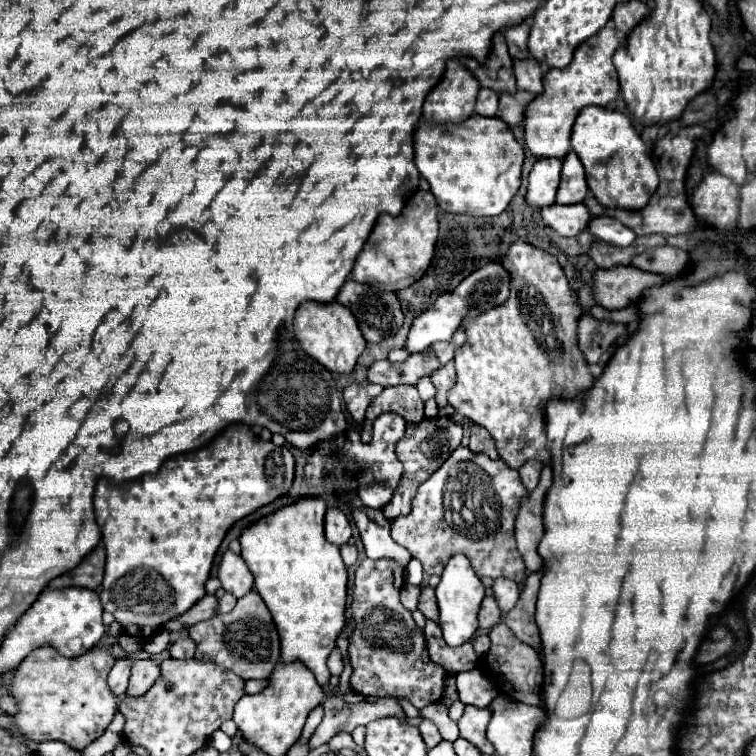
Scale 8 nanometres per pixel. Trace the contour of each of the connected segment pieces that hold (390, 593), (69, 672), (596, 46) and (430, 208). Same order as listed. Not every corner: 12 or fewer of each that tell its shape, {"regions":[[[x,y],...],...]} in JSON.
{"regions":[[[362,559],[346,607],[350,687],[440,703],[446,671],[398,595],[404,569]],[[52,645],[12,677],[18,731],[82,751],[116,715],[94,647]],[[612,27],[542,77],[524,109],[534,157],[564,157],[578,111],[618,95]],[[418,189],[382,213],[352,279],[400,291],[434,257],[438,207]]]}

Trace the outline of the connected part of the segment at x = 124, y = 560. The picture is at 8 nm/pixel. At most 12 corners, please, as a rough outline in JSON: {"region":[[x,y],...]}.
{"region":[[232,423],[98,479],[104,611],[150,637],[206,595],[294,457]]}

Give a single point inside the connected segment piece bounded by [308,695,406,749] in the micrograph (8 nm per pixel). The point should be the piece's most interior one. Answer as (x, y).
(339, 716)

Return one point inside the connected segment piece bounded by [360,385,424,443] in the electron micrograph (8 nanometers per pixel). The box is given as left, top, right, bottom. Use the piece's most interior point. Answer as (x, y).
(403, 399)

